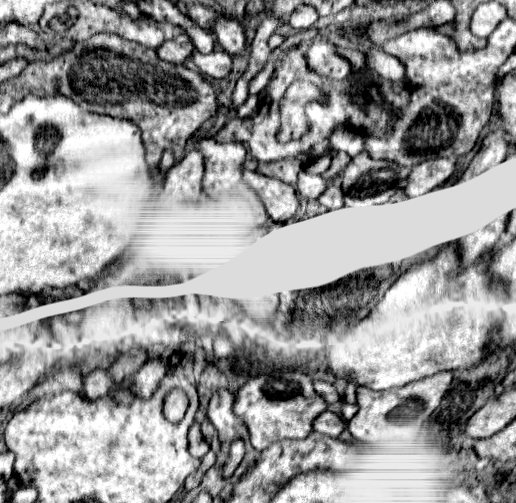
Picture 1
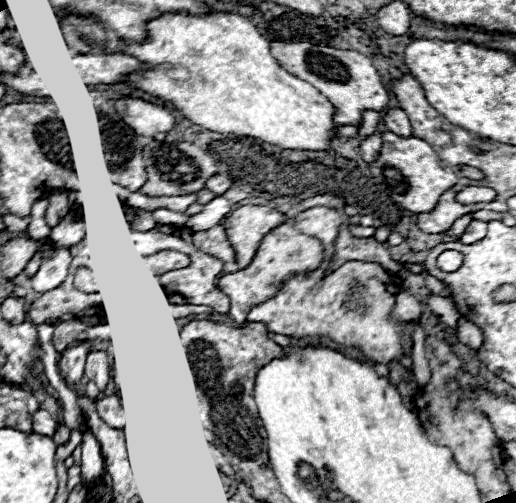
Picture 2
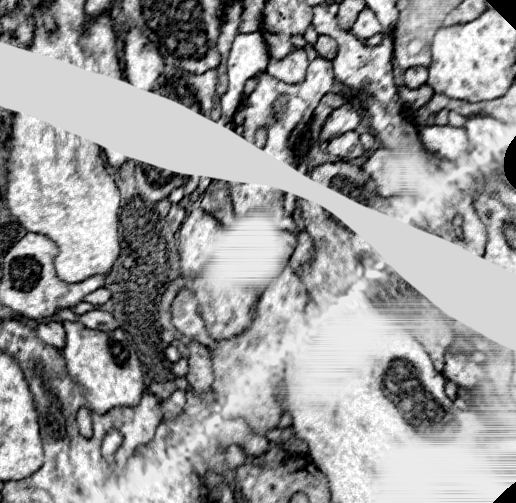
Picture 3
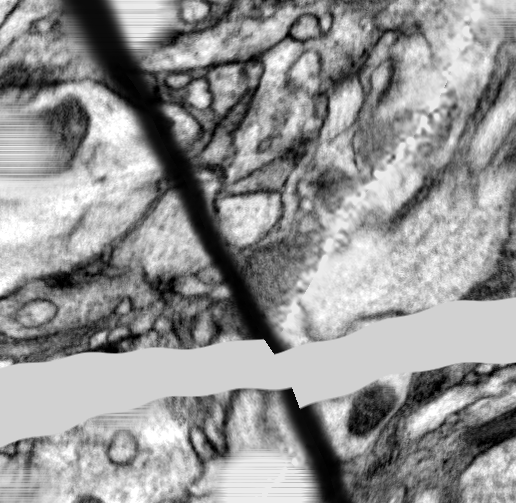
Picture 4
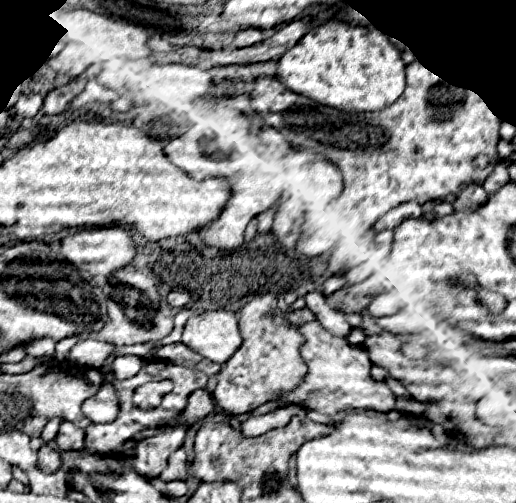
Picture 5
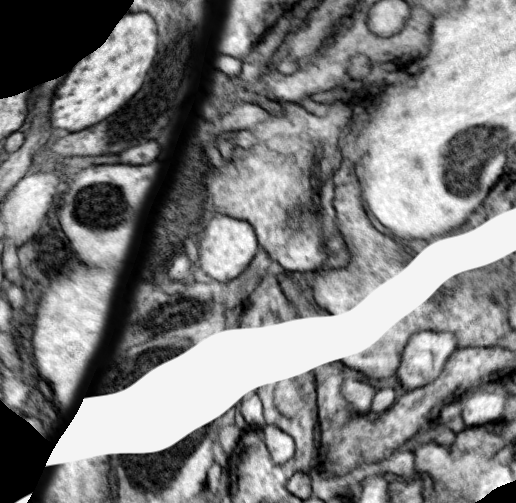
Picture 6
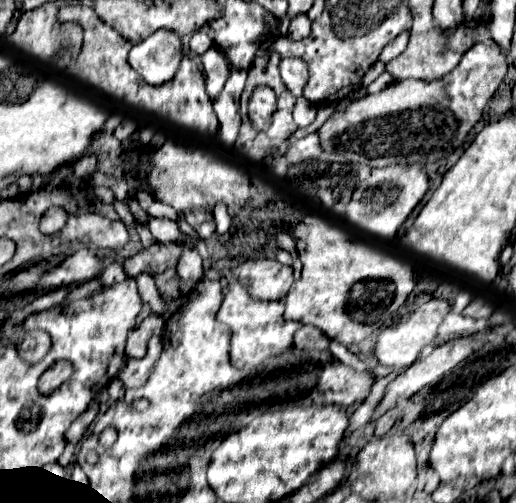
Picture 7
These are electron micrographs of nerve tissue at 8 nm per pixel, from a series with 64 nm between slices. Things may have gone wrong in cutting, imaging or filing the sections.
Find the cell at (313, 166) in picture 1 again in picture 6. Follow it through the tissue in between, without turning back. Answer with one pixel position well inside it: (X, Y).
(227, 438)

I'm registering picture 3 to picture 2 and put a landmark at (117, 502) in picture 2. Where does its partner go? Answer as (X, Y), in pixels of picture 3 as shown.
(459, 195)

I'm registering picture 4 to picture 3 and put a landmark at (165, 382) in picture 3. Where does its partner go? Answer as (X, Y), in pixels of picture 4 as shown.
(226, 312)

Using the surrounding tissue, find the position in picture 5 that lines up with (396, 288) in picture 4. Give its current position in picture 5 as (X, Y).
(149, 175)

